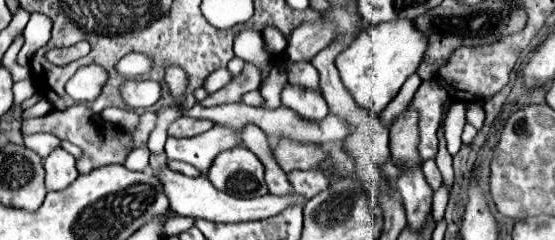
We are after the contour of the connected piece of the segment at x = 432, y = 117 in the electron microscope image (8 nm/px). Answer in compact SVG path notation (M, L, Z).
M437 80L421 82L421 86L411 102L421 114L421 120L419 120L419 130L421 130L419 154L423 156L423 160L437 156L437 136L435 134L445 118L447 102L449 102L447 90L443 90L443 86L437 84Z

